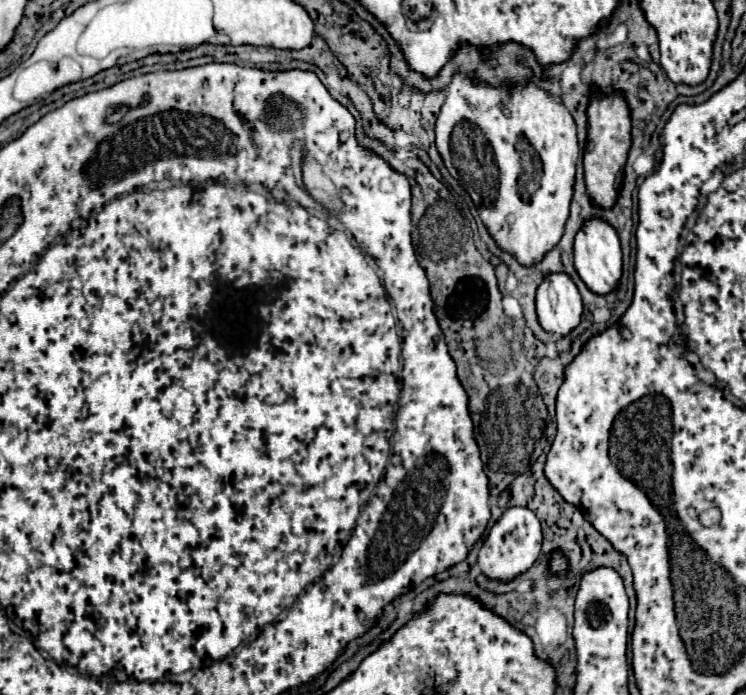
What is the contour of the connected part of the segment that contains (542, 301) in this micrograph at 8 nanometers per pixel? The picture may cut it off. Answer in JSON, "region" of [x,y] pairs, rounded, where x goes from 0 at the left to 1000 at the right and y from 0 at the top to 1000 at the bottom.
{"region":[[[740,394],[740,397],[735,397],[724,420],[732,420],[735,414],[743,420],[745,429],[743,432],[735,432],[732,423],[724,423],[721,426],[718,443],[721,443],[724,469],[732,478],[740,478],[740,481],[748,481],[748,483],[761,483],[777,466],[777,458],[780,458],[780,429],[777,429],[777,420],[775,420],[772,409],[759,394]]]}

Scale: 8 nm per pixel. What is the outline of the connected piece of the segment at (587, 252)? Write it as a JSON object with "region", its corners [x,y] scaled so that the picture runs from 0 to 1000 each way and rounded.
{"region":[[[788,317],[780,331],[772,337],[769,348],[769,383],[786,409],[786,414],[796,423],[812,426],[823,417],[828,417],[831,400],[834,400],[834,357],[826,331],[812,322],[810,317]]]}

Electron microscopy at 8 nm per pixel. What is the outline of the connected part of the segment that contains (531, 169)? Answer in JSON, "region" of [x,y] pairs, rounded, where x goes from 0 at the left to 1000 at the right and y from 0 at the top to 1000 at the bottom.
{"region":[[[609,109],[584,176],[584,213],[601,247],[630,279],[662,348],[700,383],[721,380],[751,348],[764,314],[772,230],[777,224],[772,178],[753,147],[743,147],[735,132],[713,121],[705,127],[660,127]]]}

